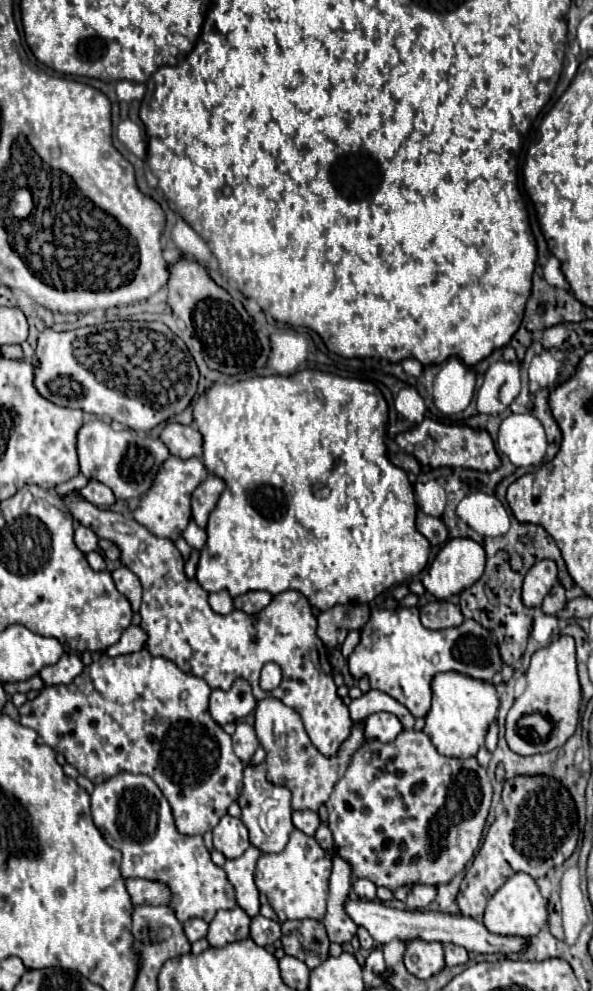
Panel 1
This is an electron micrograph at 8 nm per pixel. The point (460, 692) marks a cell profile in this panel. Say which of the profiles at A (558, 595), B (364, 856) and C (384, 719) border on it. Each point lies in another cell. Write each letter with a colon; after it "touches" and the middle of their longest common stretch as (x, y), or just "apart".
A: apart
B: touches (441, 752)
C: apart

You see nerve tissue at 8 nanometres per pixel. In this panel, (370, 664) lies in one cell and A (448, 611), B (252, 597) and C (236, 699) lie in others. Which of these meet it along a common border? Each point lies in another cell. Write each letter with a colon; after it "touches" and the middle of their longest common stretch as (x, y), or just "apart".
A: touches (437, 630)
B: apart
C: apart

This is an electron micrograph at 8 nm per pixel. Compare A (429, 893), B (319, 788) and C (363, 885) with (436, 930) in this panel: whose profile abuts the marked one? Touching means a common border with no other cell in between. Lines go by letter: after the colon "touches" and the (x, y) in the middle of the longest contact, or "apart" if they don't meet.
A: touches (417, 909)
B: apart
C: touches (367, 899)

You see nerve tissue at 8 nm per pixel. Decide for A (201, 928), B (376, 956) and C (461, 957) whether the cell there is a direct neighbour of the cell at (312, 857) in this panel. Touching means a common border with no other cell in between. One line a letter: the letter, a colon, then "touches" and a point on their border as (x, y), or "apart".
A: apart
B: apart
C: apart

